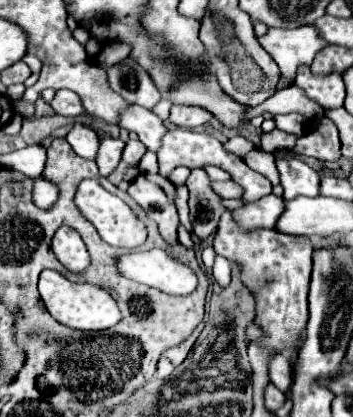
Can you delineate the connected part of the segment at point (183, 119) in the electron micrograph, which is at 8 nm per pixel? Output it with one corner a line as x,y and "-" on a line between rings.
172,106
170,108
170,122
182,128
196,128
206,124
212,118
212,114
204,108
196,108
196,106

